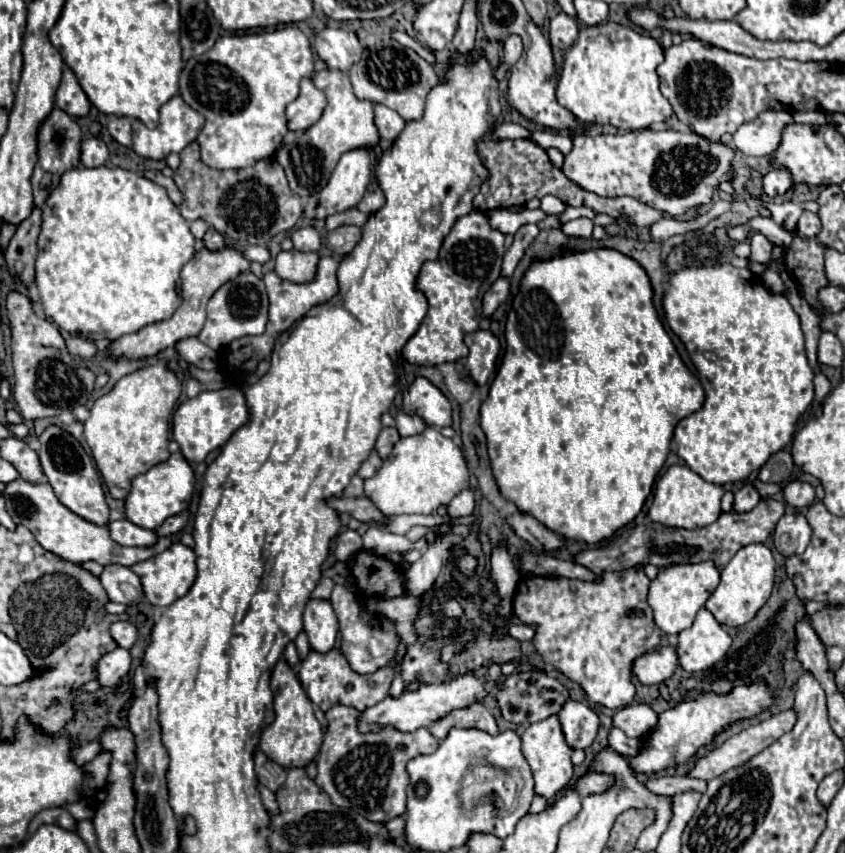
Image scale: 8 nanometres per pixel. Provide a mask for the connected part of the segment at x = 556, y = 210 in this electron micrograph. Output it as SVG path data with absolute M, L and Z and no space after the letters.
M546 194L546 196L542 198L540 208L542 208L546 214L562 214L562 212L566 210L566 204L564 204L560 198L556 198L556 196L552 196L552 194Z

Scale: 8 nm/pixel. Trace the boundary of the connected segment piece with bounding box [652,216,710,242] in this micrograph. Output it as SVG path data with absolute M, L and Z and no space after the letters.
M700 216L700 218L692 218L692 220L674 220L674 218L662 218L658 222L652 224L652 240L666 240L674 234L686 234L686 232L696 232L702 226L708 224L708 216Z

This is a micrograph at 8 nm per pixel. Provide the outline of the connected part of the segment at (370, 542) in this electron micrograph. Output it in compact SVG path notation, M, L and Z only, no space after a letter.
M372 526L364 536L364 548L378 556L388 556L388 552L404 552L404 550L424 550L428 546L426 538L410 542L406 536L382 532L380 528Z

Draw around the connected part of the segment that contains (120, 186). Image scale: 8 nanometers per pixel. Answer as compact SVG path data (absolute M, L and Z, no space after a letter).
M78 166L62 174L42 212L36 284L44 314L62 330L84 334L88 340L116 340L146 324L170 318L180 306L180 270L194 256L194 236L188 220L182 218L162 186L124 168Z

